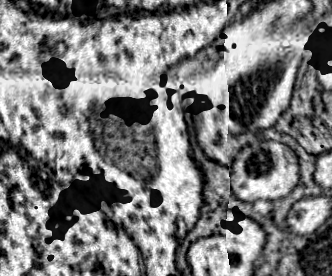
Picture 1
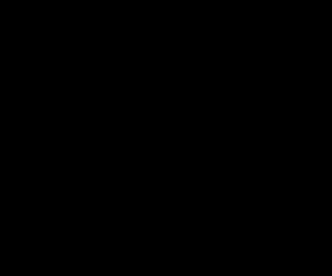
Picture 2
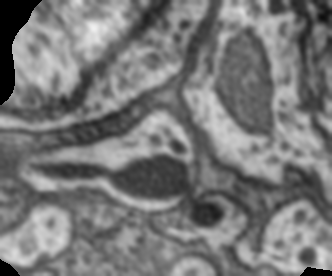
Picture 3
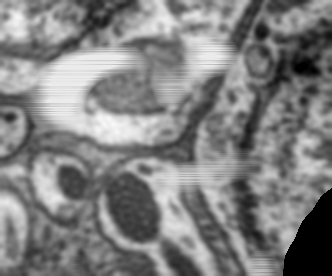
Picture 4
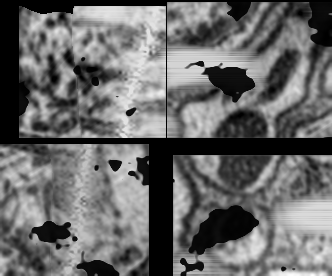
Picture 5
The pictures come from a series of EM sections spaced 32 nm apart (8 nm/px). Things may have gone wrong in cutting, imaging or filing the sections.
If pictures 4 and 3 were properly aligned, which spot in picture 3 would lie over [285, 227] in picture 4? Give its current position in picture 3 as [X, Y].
[52, 57]

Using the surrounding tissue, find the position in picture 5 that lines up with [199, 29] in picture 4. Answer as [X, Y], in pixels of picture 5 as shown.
[20, 170]

